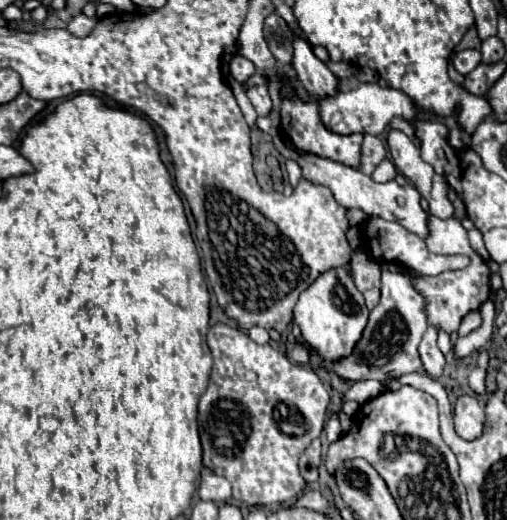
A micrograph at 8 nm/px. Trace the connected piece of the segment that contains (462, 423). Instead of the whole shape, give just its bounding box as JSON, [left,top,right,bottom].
[453,395,485,439]

